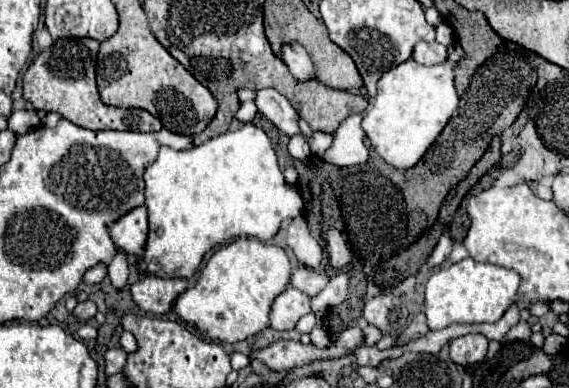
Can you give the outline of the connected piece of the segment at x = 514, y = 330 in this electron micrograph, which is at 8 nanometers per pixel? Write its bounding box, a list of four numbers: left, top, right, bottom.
[502,320,530,342]

